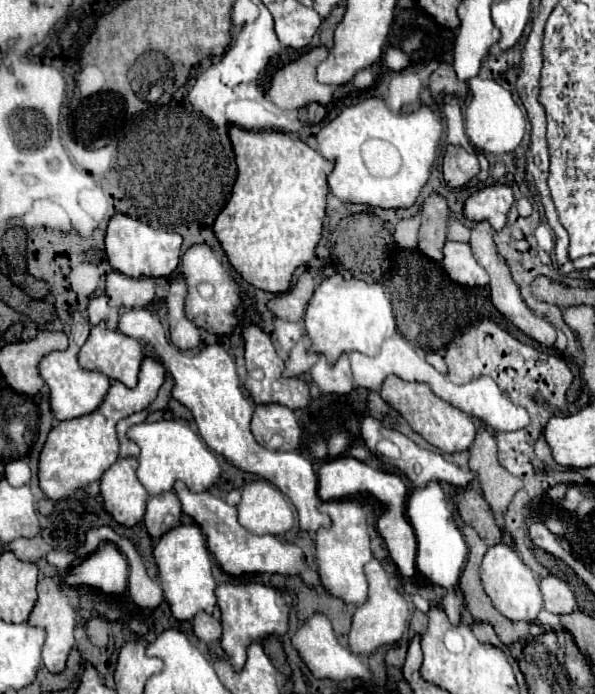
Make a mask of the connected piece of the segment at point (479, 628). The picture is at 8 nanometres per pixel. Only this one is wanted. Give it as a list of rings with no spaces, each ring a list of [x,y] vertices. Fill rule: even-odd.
[[[475,622],[475,624],[473,624],[473,632],[475,632],[475,636],[477,636],[481,642],[489,642],[489,644],[495,644],[495,646],[503,648],[503,644],[501,644],[501,640],[497,638],[497,634],[495,634],[495,630],[493,630],[491,624],[487,624],[487,622]]]

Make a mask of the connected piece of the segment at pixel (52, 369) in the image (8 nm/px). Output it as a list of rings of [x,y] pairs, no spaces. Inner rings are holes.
[[[75,312],[73,314],[73,326],[69,332],[69,348],[63,352],[47,354],[39,364],[39,374],[45,380],[45,384],[49,386],[51,410],[53,410],[57,420],[69,420],[69,418],[77,418],[77,416],[83,416],[83,414],[97,410],[97,406],[101,404],[103,396],[109,390],[109,378],[107,376],[103,376],[101,372],[83,370],[77,362],[77,352],[85,344],[85,340],[89,338],[89,330],[91,330],[91,326],[83,318],[83,314]]]

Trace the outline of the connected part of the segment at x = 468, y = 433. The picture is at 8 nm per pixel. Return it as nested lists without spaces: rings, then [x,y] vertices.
[[[387,378],[381,386],[381,398],[391,404],[409,424],[415,432],[419,432],[429,444],[437,446],[441,452],[461,452],[469,450],[469,446],[475,440],[475,424],[467,414],[453,408],[445,400],[433,394],[433,390],[427,384],[419,382],[403,382],[401,378]]]

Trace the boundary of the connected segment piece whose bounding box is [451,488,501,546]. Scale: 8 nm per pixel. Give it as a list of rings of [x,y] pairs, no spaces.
[[[473,488],[459,490],[451,500],[453,500],[461,520],[465,524],[469,524],[471,528],[475,528],[487,546],[501,542],[501,530],[495,522],[491,508],[487,506],[487,502],[479,490],[473,490]]]

